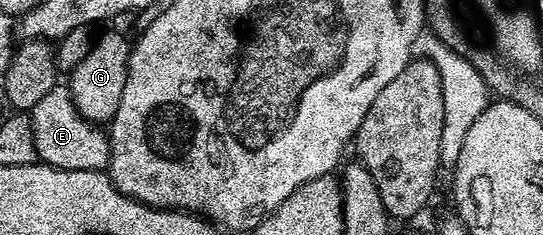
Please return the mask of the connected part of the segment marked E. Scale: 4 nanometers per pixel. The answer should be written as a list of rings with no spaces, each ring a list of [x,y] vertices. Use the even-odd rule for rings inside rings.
[[[57,83],[52,90],[47,91],[38,104],[30,111],[32,125],[34,126],[34,146],[38,150],[38,161],[48,164],[51,168],[58,170],[94,170],[95,172],[105,171],[110,162],[109,133],[104,132],[99,123],[90,121],[82,115],[74,106],[72,96],[63,83]]]

